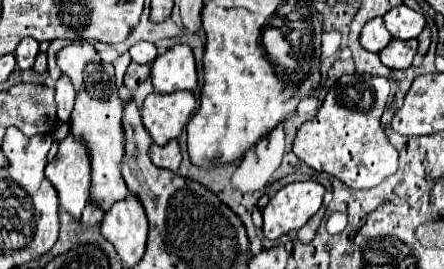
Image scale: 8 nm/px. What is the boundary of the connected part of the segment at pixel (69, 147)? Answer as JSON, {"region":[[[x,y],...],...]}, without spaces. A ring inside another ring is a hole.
{"region":[[[68,133],[68,137],[64,141],[60,141],[58,155],[46,165],[46,177],[52,181],[52,185],[58,191],[60,207],[66,209],[72,217],[80,219],[80,215],[82,215],[82,221],[86,225],[94,225],[94,223],[102,221],[104,211],[98,211],[98,207],[92,207],[92,203],[86,203],[90,197],[90,159],[88,159],[88,147],[84,147],[84,141],[76,139],[72,133]]]}

